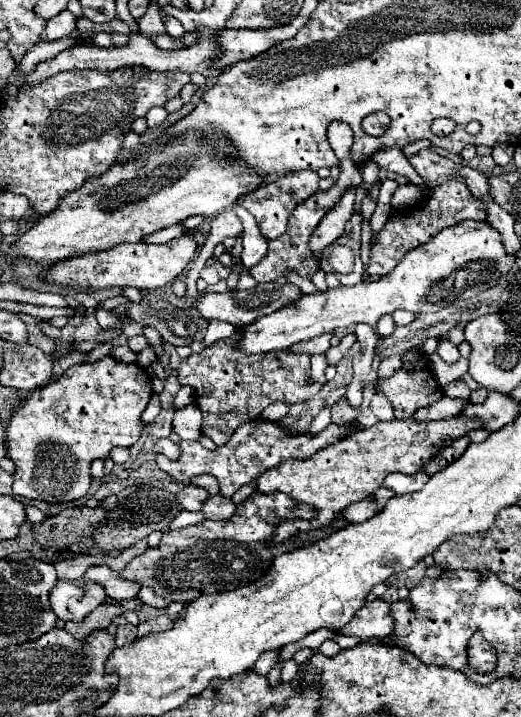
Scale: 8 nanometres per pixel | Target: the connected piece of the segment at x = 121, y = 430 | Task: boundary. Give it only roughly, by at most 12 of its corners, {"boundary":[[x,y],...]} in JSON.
{"boundary":[[77,364],[11,414],[13,492],[87,494],[91,462],[143,436],[151,378]]}

